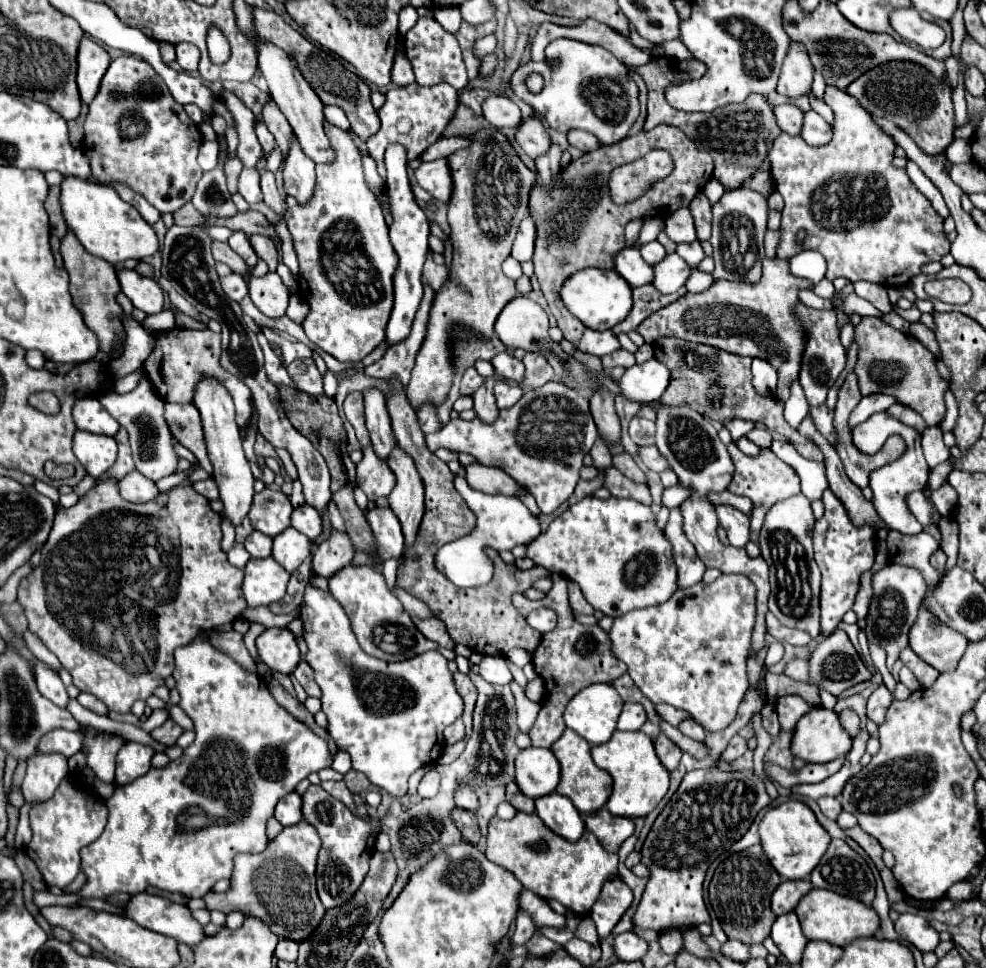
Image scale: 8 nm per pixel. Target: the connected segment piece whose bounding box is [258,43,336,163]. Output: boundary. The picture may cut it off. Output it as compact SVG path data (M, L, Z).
M258 43L258 67L268 81L270 97L276 101L280 111L286 115L286 119L292 125L304 153L314 163L332 163L336 155L334 155L334 149L330 149L330 141L324 133L324 113L322 113L324 105L322 105L320 97L312 91L312 87L306 83L296 61L288 53L284 53L282 49L278 49L274 45Z

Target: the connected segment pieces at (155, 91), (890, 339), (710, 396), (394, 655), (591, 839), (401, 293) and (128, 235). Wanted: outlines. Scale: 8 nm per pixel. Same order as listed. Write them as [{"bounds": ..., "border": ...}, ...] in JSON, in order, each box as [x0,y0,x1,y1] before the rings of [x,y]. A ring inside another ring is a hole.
[{"bounds":[82,55,202,213],"border":[[[122,55],[114,59],[102,79],[98,97],[90,103],[90,111],[84,123],[84,145],[82,151],[90,157],[92,173],[100,181],[120,181],[142,193],[160,213],[174,213],[188,203],[202,179],[202,169],[196,161],[198,147],[202,145],[202,133],[196,123],[186,115],[184,107],[170,97],[166,83],[154,69],[140,57]]]},{"bounds":[854,317,948,427],"border":[[[862,317],[860,325],[856,325],[854,339],[860,347],[854,371],[858,375],[862,395],[892,395],[898,403],[920,413],[928,427],[942,423],[946,415],[944,393],[948,389],[948,383],[938,375],[934,355],[918,339],[886,325],[878,317]]]},{"bounds":[654,337,824,461],"border":[[[662,337],[654,343],[654,357],[662,363],[672,373],[670,385],[666,393],[662,395],[662,403],[666,405],[690,405],[698,413],[702,413],[708,419],[728,423],[730,419],[748,419],[748,421],[762,421],[770,431],[782,433],[794,447],[796,451],[814,461],[822,461],[824,455],[822,451],[814,445],[812,439],[800,435],[796,429],[792,429],[782,411],[784,411],[784,401],[776,397],[764,397],[754,393],[752,389],[752,373],[750,373],[750,357],[734,355],[716,347],[700,345],[700,343],[686,343],[674,337]]]},{"bounds":[328,565,455,663],"border":[[[348,565],[346,569],[338,571],[330,581],[328,581],[328,591],[330,595],[344,607],[346,615],[350,617],[352,629],[358,637],[360,647],[382,661],[394,663],[394,661],[406,661],[412,659],[416,655],[422,655],[426,651],[438,649],[438,651],[447,658],[454,660],[455,653],[453,650],[445,649],[434,641],[426,639],[412,623],[410,615],[404,611],[402,603],[390,593],[384,575],[380,571],[376,571],[374,567],[358,567],[354,569],[352,565]],[[394,627],[404,627],[404,629],[394,629]]]},{"bounds":[486,813,618,915],"border":[[[516,813],[510,821],[494,817],[486,841],[486,857],[496,865],[504,865],[504,869],[512,869],[512,873],[522,879],[524,889],[542,899],[556,899],[576,915],[588,915],[606,879],[618,873],[618,853],[606,851],[592,833],[584,831],[584,835],[572,843],[546,829],[536,813]]]},{"bounds":[384,143,430,345],"border":[[[392,143],[386,149],[384,155],[384,163],[386,163],[386,197],[388,197],[388,205],[390,205],[390,215],[392,215],[392,225],[390,225],[390,241],[400,257],[400,265],[398,271],[394,275],[394,309],[392,309],[392,317],[388,321],[386,327],[386,343],[388,345],[396,345],[400,341],[404,341],[410,335],[410,327],[414,321],[414,315],[418,311],[418,305],[422,301],[422,265],[426,261],[426,253],[428,253],[428,237],[430,237],[430,225],[428,219],[424,215],[424,211],[416,205],[412,189],[410,189],[410,181],[406,175],[406,147],[400,143]]]},{"bounds":[60,177,158,265],"border":[[[66,177],[62,181],[60,203],[66,225],[76,233],[84,249],[112,265],[126,259],[142,261],[158,251],[158,237],[152,225],[148,225],[132,205],[124,203],[112,187],[90,185],[86,181],[78,181],[76,177]]]}]

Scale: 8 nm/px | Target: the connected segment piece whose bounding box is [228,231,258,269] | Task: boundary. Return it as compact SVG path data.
M238 231L232 233L232 237L228 239L228 245L246 261L246 265L250 269L256 267L258 257L256 257L256 253L254 253L254 249L252 249L252 245L250 245L250 241L248 241L248 237L244 233L238 233Z

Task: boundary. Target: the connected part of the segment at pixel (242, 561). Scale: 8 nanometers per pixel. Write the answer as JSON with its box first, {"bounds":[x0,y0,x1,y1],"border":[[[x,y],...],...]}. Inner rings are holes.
{"bounds":[228,543,250,569],"border":[[[234,543],[234,545],[232,545],[232,549],[228,551],[228,561],[230,561],[230,563],[234,563],[236,567],[240,567],[240,569],[244,569],[244,567],[246,567],[248,559],[250,559],[250,555],[248,555],[248,551],[244,549],[244,545],[242,545],[242,543]]]}

